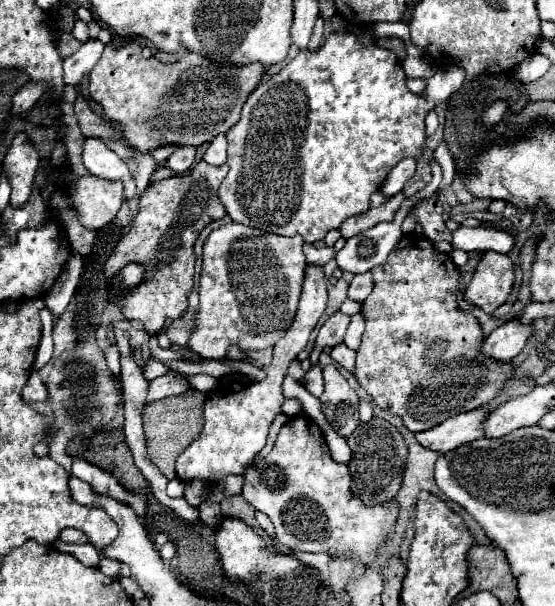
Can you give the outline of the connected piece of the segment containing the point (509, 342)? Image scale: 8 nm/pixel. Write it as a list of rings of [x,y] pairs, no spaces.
[[[511,320],[499,328],[495,328],[483,340],[483,354],[497,362],[511,362],[533,336],[533,326],[523,326],[519,320]]]

